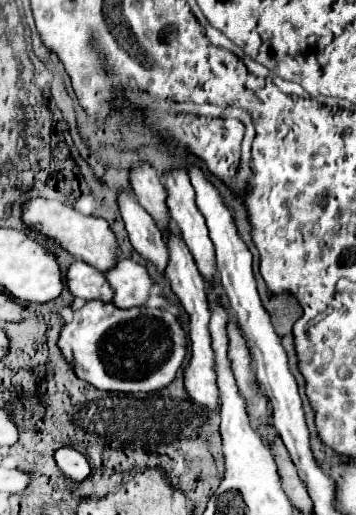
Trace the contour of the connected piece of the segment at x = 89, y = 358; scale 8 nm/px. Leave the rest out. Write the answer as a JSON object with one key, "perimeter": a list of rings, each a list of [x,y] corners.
{"perimeter":[[[89,301],[85,307],[75,311],[73,321],[63,327],[59,347],[63,349],[63,355],[67,357],[79,379],[91,383],[97,389],[121,393],[151,393],[169,387],[189,353],[187,333],[183,331],[181,319],[177,315],[149,307],[119,309],[117,305],[103,301]]]}

